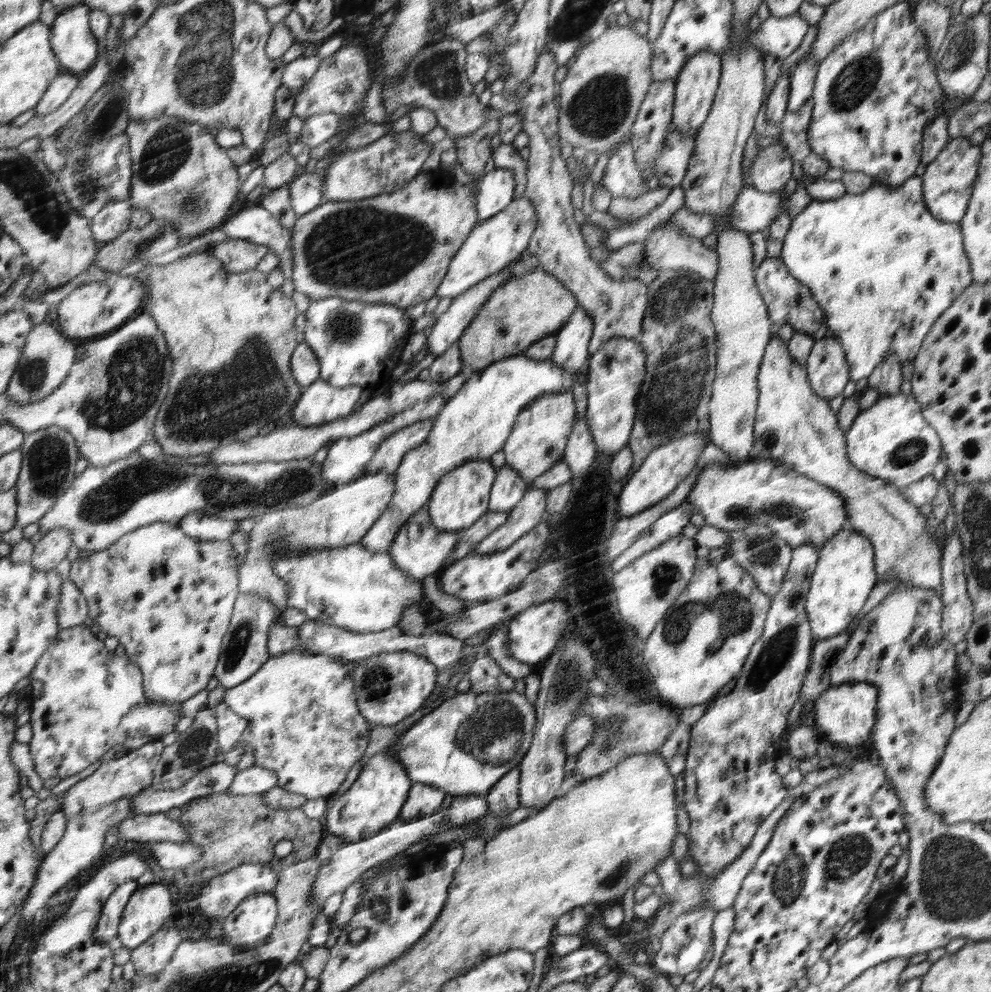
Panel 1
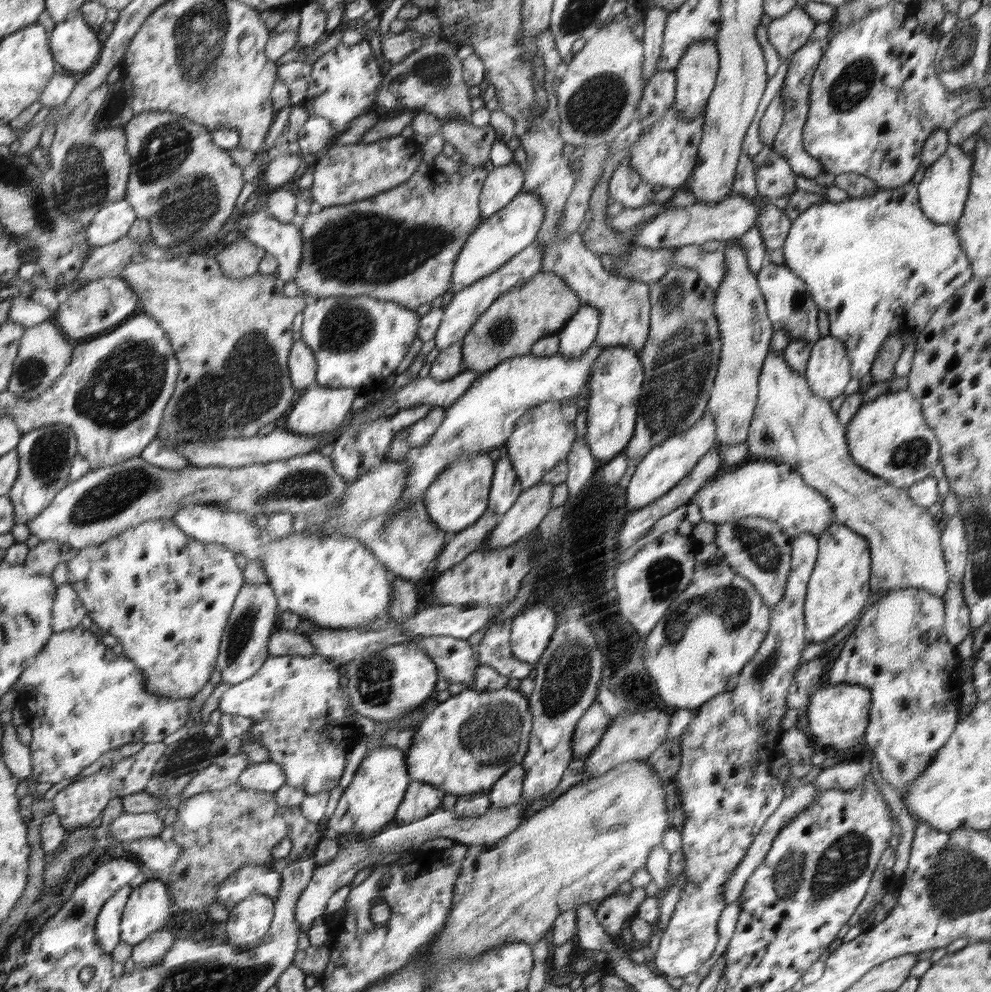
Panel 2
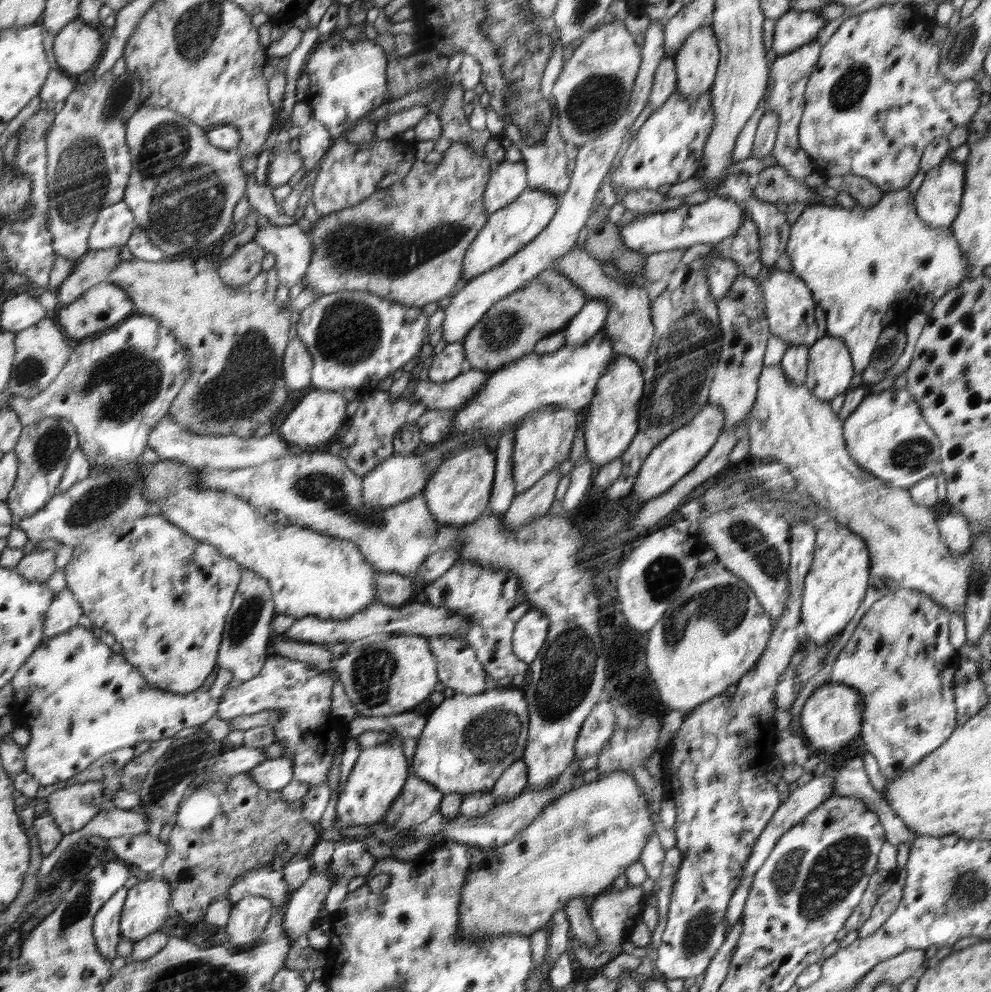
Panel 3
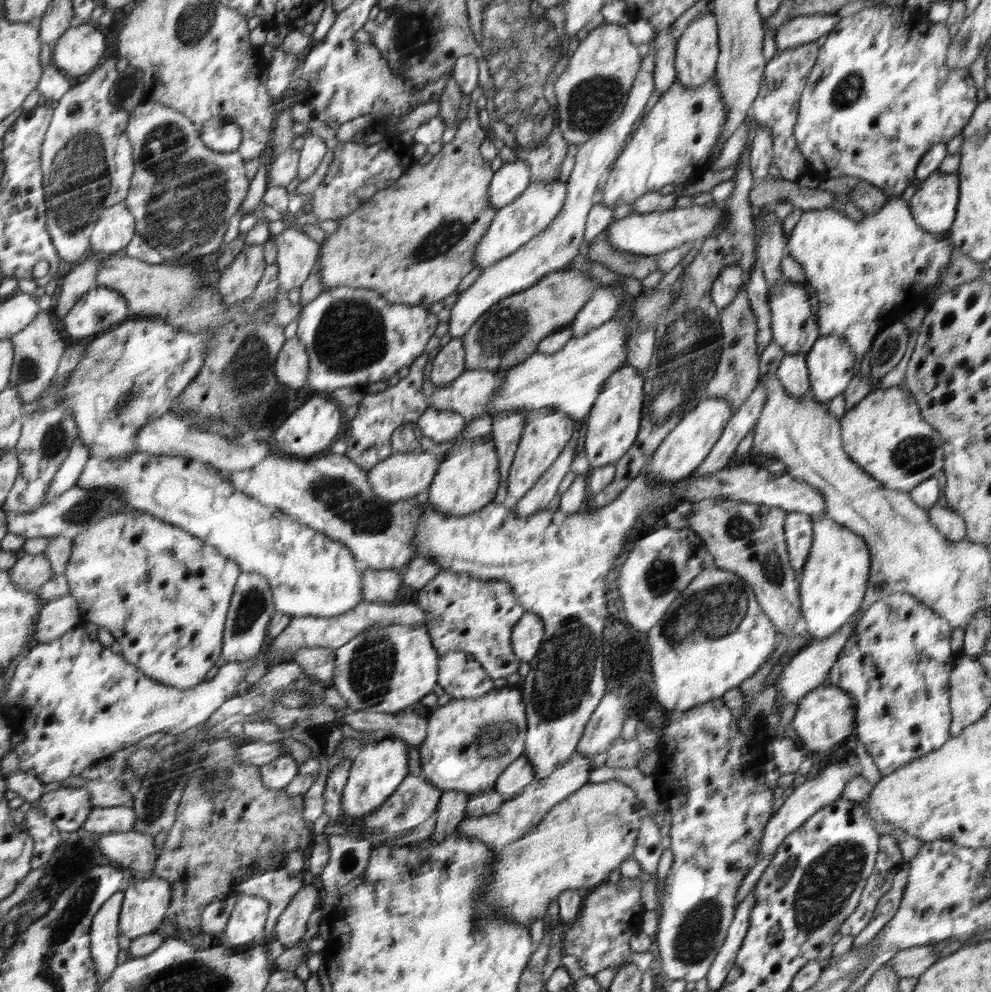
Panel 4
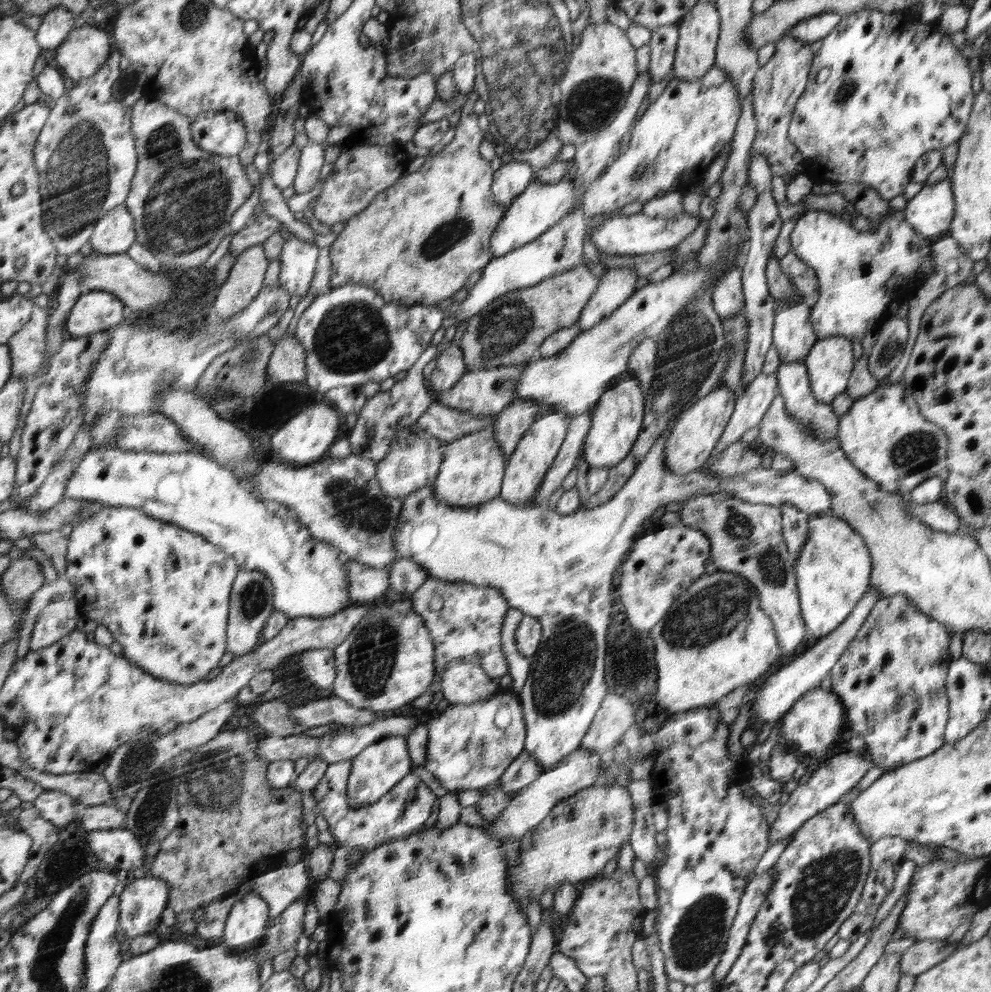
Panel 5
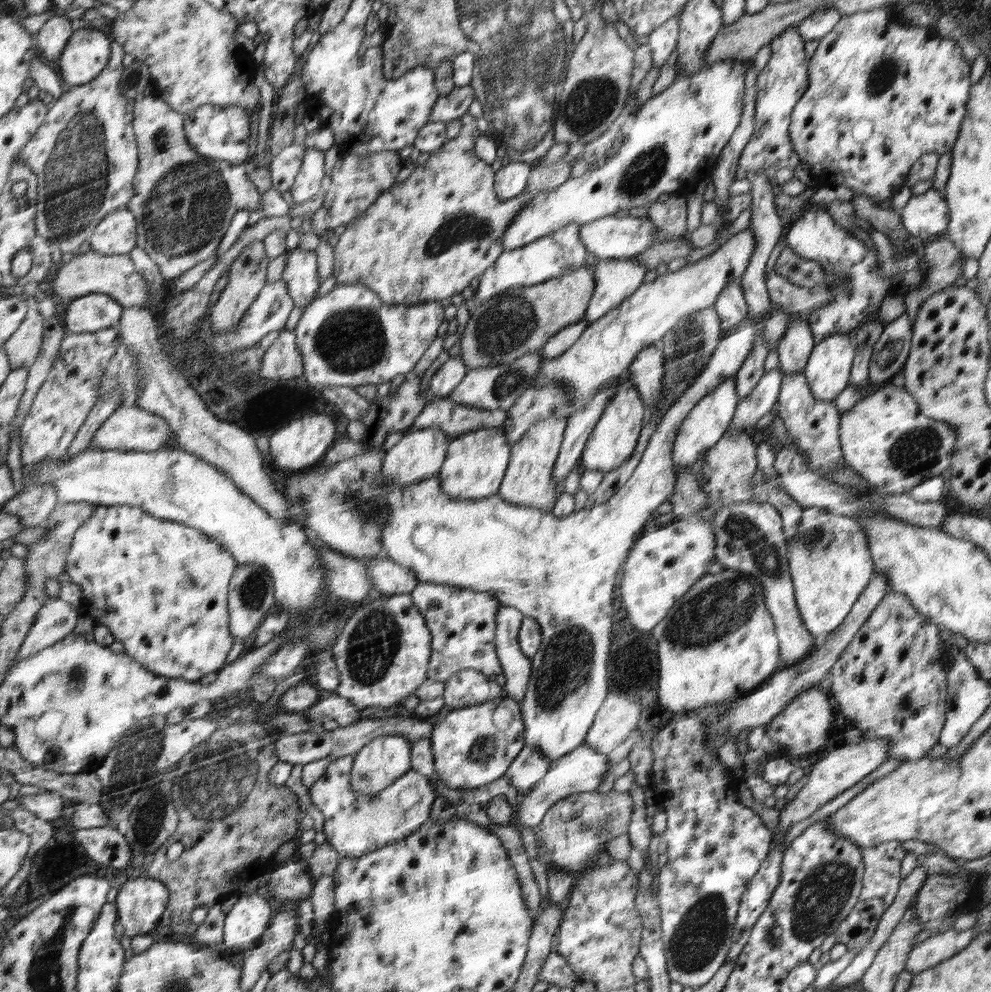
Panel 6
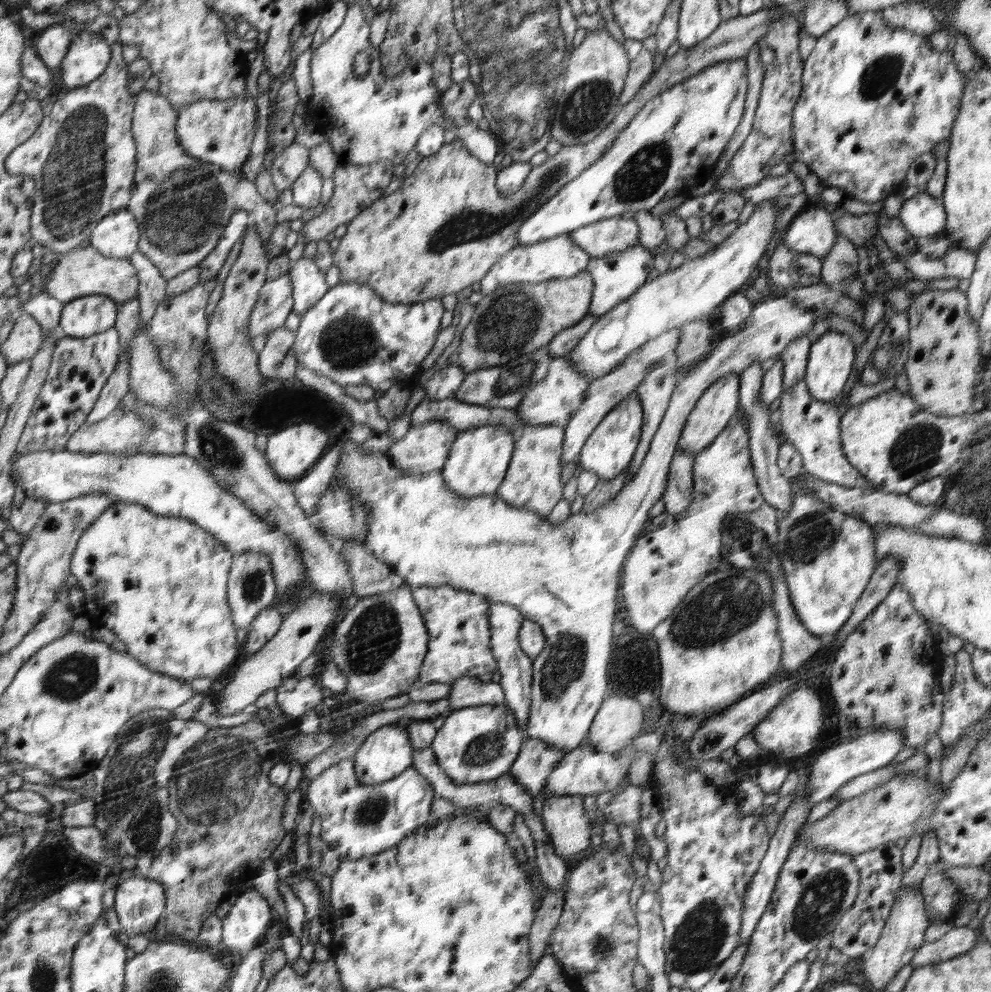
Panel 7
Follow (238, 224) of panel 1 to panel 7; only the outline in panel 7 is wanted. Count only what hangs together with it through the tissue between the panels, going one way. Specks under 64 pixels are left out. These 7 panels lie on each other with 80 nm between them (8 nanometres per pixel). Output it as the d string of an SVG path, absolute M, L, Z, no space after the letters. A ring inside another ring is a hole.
M302 256L290 263L288 274L293 288L293 312L298 315L308 313L330 288L326 283L326 275L315 265L313 256Z

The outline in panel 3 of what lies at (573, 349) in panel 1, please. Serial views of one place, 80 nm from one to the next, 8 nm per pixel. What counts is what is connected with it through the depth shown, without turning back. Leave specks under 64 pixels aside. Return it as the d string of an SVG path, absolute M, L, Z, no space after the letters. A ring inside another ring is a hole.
M590 299L590 303L569 322L565 330L566 345L581 345L589 341L596 333L603 330L606 318L609 315L609 307L600 299Z

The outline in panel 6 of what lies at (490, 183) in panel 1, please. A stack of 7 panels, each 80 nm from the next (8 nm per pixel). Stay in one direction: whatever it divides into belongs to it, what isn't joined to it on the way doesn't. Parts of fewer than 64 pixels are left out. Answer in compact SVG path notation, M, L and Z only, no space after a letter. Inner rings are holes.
M512 160L508 165L495 172L494 190L498 198L510 200L520 197L529 185L533 166L530 163Z

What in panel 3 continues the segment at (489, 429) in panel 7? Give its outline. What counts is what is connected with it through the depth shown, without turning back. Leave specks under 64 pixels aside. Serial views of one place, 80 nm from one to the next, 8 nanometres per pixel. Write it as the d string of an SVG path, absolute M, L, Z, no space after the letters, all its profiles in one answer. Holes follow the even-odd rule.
M486 444L461 448L444 460L444 464L429 477L422 493L426 498L430 514L438 524L461 527L469 525L480 517L483 513L482 510L490 502L494 470L496 470L496 456Z

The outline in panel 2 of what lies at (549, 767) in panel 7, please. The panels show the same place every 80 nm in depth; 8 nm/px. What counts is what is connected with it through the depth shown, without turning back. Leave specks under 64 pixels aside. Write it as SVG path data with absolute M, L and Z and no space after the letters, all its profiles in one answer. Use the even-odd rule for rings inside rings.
M517 764L498 780L493 789L487 793L491 807L508 807L520 802L524 775L523 765Z

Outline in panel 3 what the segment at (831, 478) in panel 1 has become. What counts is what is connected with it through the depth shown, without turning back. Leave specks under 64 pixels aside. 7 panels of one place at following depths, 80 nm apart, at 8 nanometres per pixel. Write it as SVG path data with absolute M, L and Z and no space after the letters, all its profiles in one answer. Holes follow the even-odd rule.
M780 364L761 370L750 418L747 430L750 456L756 460L785 463L796 477L797 488L812 494L822 506L825 517L832 517L843 527L861 535L869 549L866 596L841 631L840 639L828 652L822 670L806 683L796 697L790 708L795 718L814 690L824 685L838 654L874 602L899 590L918 590L936 599L949 614L965 612L966 597L972 584L973 554L970 548L963 555L954 555L941 538L937 515L930 507L915 503L906 489L898 487L898 494L892 494L890 488L866 488L874 476L850 456L844 437L844 420L832 409L829 401L818 399L805 384L788 379Z

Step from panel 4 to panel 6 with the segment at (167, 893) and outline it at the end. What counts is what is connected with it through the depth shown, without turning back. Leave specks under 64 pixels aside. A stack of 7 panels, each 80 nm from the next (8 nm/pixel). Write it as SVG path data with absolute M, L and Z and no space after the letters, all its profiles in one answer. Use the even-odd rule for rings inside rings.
M143 873L124 884L116 903L125 934L133 939L156 930L166 912L170 895L165 882Z

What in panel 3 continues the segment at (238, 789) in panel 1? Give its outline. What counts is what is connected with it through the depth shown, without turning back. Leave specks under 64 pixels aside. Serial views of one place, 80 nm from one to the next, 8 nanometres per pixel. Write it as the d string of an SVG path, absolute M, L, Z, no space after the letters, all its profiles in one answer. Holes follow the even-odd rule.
M288 757L266 759L248 774L263 790L280 792L293 779L293 764Z

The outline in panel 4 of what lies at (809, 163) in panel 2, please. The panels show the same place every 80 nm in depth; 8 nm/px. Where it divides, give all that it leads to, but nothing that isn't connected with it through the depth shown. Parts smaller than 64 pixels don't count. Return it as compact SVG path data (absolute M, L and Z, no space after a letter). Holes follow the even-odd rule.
M815 42L806 45L798 45L777 51L774 58L766 64L766 72L763 74L763 81L760 84L758 96L752 102L753 119L761 126L767 126L771 130L772 137L772 162L780 171L782 179L797 181L809 168L807 158L800 152L796 140L792 136L792 129L795 125L798 112L798 101L807 83L807 76L810 74L816 62L820 46Z

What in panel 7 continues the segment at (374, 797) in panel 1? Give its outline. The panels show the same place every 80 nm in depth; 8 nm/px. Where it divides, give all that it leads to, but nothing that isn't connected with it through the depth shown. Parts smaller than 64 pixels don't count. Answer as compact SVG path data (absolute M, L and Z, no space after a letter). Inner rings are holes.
M384 726L372 732L353 756L356 763L355 771L357 781L362 786L381 785L381 782L390 781L394 776L404 773L412 767L412 748L410 748L410 736L405 726Z

